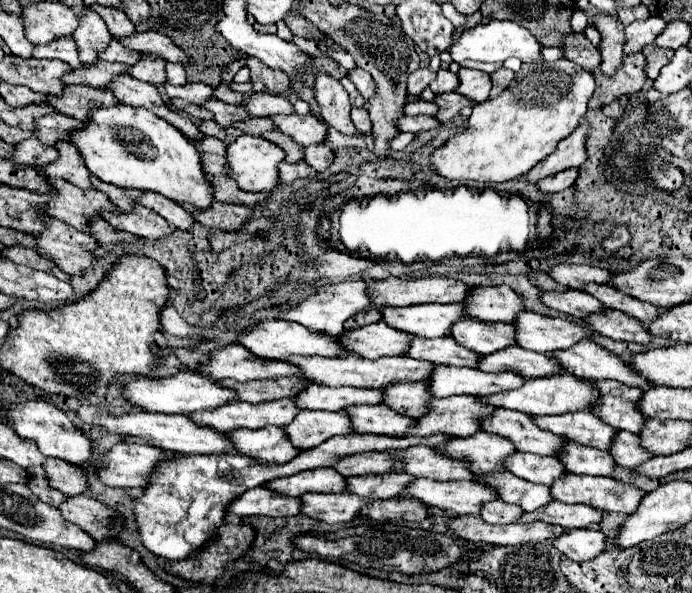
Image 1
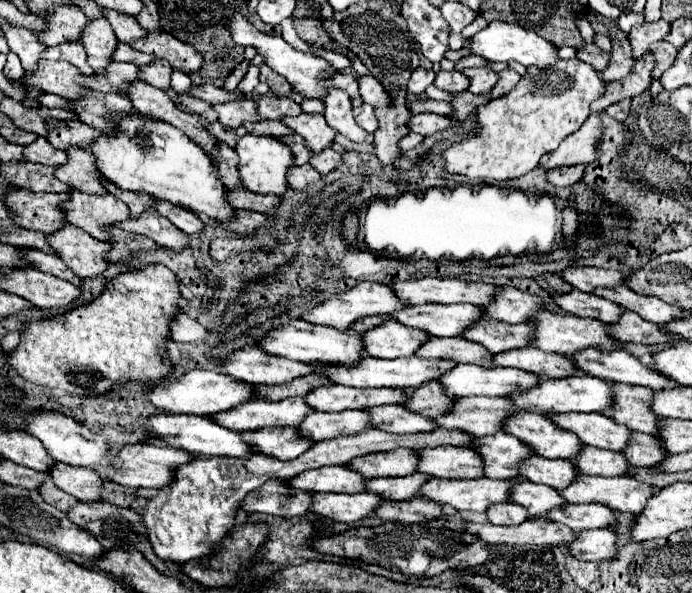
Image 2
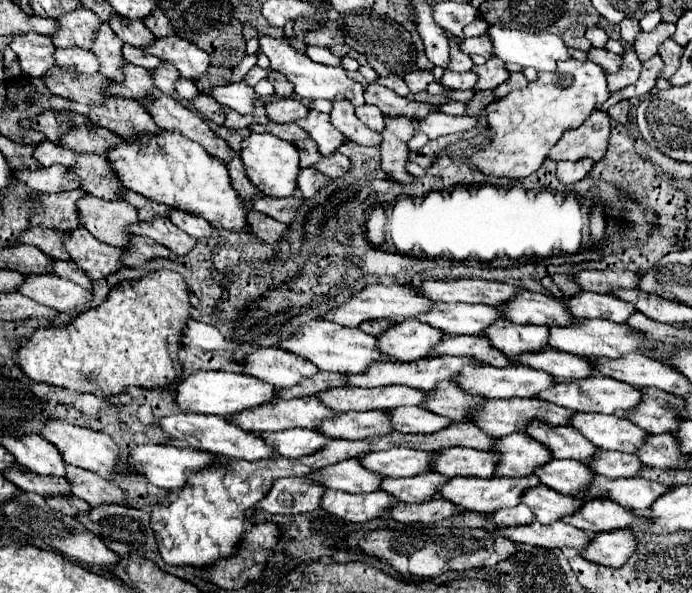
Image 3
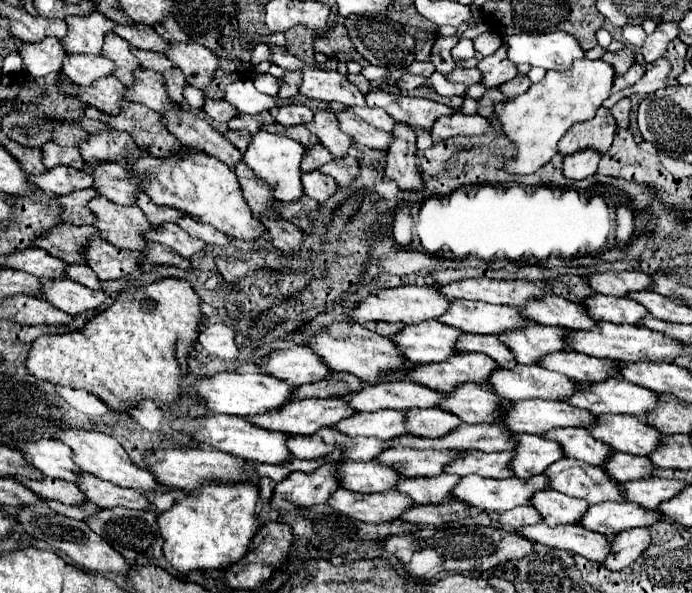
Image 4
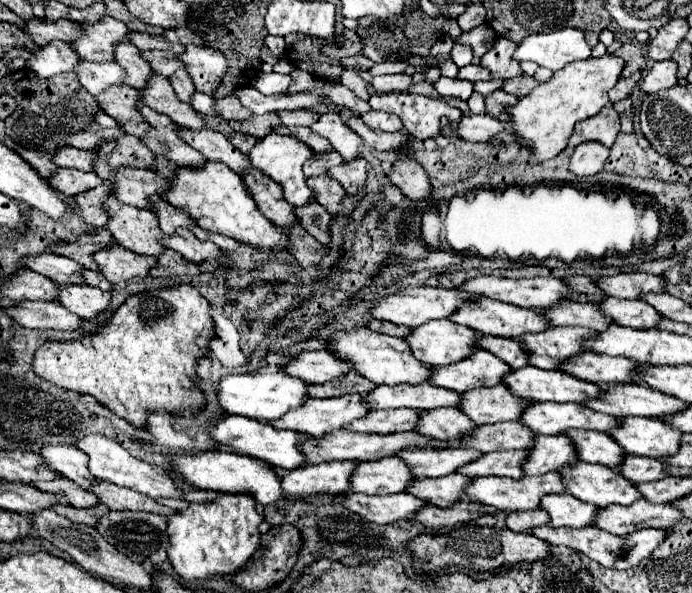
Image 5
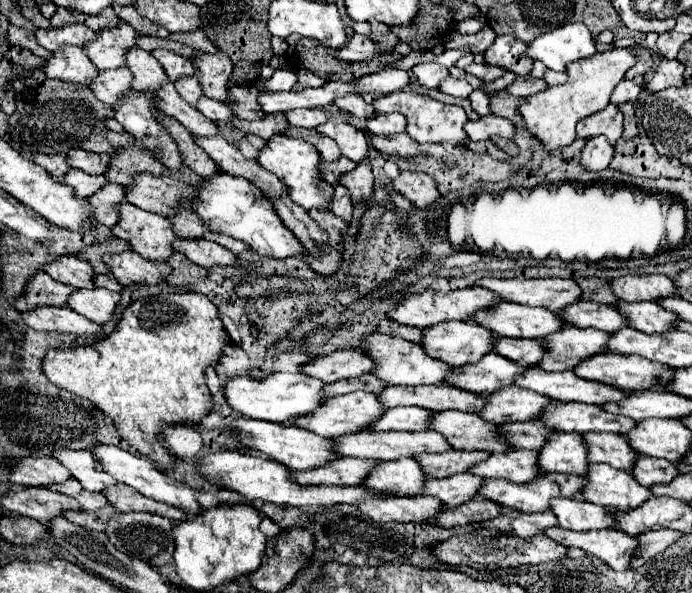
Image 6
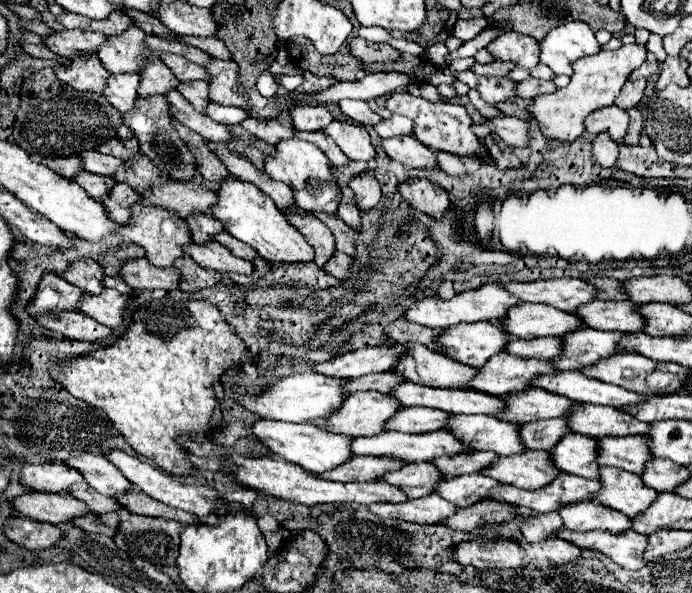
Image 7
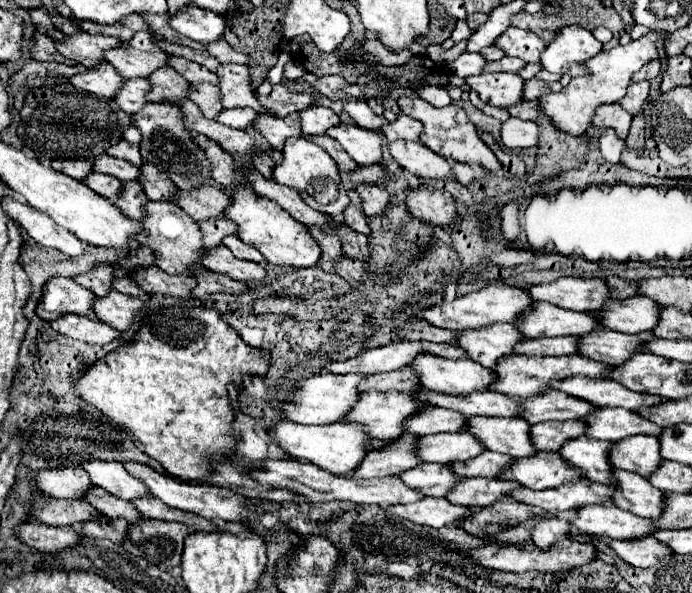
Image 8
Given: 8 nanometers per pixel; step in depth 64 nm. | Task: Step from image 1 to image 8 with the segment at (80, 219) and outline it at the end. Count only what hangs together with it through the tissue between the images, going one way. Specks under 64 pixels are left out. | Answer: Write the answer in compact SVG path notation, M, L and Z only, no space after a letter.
M146 200L142 204L144 218L142 218L142 230L136 234L136 242L142 246L152 248L156 256L156 266L162 268L168 274L184 272L186 276L192 276L188 266L200 262L200 250L204 250L204 244L200 244L200 230L196 222L190 216L184 216L180 208L172 202L150 202Z

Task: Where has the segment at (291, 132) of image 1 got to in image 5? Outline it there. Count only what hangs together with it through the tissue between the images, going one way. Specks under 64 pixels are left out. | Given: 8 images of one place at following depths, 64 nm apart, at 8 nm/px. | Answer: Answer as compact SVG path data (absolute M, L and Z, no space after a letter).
M326 112L320 114L320 120L312 124L312 132L320 134L330 142L330 146L344 158L344 160L354 160L364 146L360 136L356 136L344 120L336 112Z

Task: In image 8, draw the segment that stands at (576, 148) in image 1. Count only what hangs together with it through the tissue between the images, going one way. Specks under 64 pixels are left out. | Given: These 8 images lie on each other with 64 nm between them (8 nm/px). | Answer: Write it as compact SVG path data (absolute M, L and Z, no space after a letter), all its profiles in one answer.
M618 102L602 104L600 108L596 108L596 116L592 118L592 128L594 130L600 130L602 126L612 128L618 138L626 138L630 130L630 120L632 116L624 108L620 108Z

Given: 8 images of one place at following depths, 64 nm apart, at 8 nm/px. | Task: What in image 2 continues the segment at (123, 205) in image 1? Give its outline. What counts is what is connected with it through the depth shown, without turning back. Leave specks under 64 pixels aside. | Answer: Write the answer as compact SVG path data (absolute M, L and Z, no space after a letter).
M102 182L102 186L112 194L116 196L120 202L124 202L128 208L130 208L130 216L140 216L140 212L144 210L150 210L152 208L152 196L148 196L146 192L130 192L130 190L122 190L122 188L116 188L114 184L110 182Z

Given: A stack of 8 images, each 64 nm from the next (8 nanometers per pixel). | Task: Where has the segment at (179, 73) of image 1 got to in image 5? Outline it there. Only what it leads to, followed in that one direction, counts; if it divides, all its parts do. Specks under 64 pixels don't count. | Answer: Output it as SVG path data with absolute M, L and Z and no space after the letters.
M194 92L190 98L190 106L196 108L196 112L200 114L214 114L212 106L214 106L214 98L204 94L204 92Z

